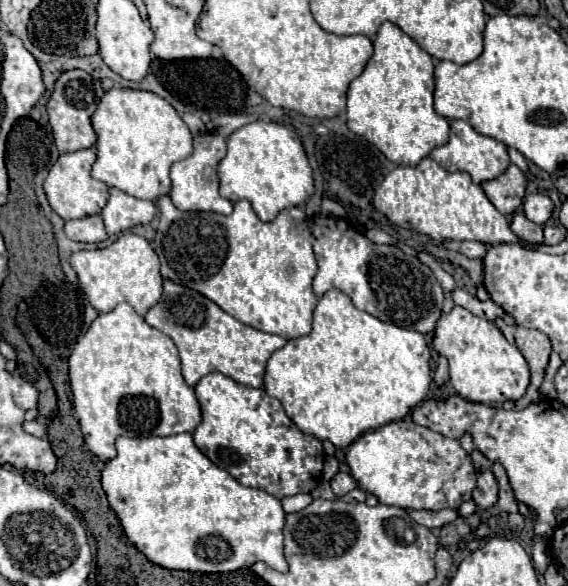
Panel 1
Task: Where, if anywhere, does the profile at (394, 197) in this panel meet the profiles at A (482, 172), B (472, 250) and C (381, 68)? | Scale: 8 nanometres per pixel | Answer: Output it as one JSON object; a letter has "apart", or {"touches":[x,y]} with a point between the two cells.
{"A":{"touches":[454,171]},"B":{"touches":[465,240]},"C":{"touches":[415,164]}}

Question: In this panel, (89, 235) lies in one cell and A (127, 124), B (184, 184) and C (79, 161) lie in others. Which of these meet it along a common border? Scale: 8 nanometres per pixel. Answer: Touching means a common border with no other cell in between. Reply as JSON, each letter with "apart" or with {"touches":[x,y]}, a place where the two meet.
{"A":"apart","B":"apart","C":{"touches":[83,217]}}

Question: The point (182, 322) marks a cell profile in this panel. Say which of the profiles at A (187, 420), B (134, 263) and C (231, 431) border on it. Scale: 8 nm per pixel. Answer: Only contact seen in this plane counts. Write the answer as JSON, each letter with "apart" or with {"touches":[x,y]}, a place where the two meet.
{"A":{"touches":[175,345]},"B":{"touches":[159,300]},"C":{"touches":[227,377]}}

